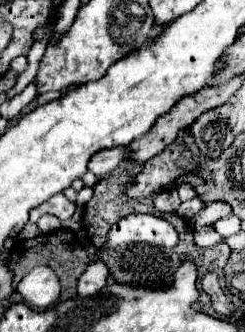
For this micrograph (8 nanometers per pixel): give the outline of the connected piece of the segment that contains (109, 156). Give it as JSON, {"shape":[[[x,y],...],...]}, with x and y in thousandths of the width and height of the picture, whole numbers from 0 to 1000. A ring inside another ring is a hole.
{"shape":[[[506,443],[416,449],[416,455],[384,461],[376,479],[359,485],[359,515],[376,515],[384,527],[433,527],[433,521],[465,515],[514,479],[514,467],[522,461]]]}

